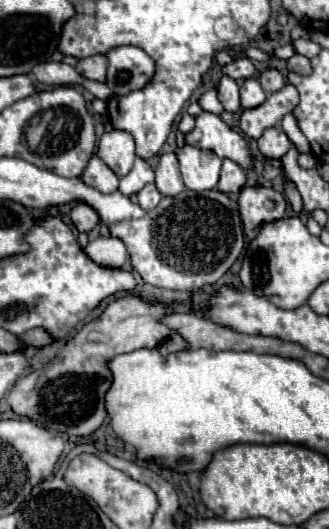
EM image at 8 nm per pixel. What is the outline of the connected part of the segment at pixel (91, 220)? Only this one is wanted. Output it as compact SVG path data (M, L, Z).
M80 202L80 204L76 204L76 206L72 208L70 218L72 218L72 224L78 228L78 232L90 232L90 230L100 222L96 210L90 208L90 206L84 204L84 202Z

